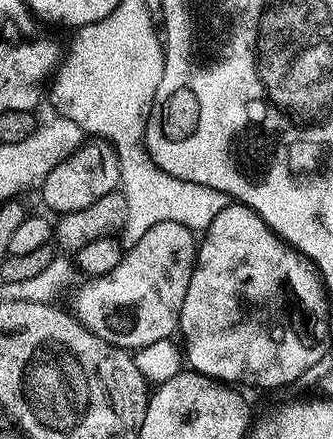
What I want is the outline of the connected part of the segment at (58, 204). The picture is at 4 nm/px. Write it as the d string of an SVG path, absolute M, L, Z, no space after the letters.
M87 140L79 145L69 157L49 176L45 176L41 193L43 202L51 210L56 210L56 215L62 216L69 212L77 212L81 208L89 208L89 204L97 204L101 196L116 193L119 185L119 157L110 142L104 140Z

